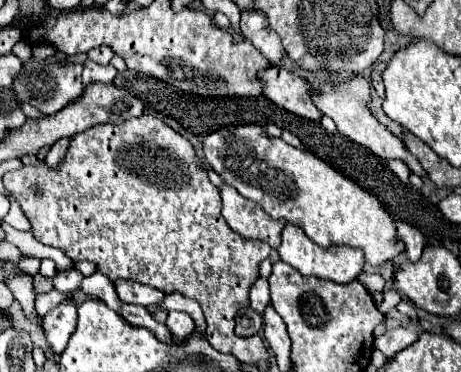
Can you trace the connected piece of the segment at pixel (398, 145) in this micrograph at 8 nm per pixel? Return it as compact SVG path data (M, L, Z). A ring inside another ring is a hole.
M354 75L348 83L342 83L342 85L338 85L338 87L318 85L318 89L320 89L320 95L314 97L316 107L320 107L320 111L322 111L324 115L328 115L328 117L332 117L332 119L336 121L338 131L340 131L344 137L348 137L348 139L352 139L354 143L370 149L374 155L378 155L378 157L382 157L382 159L400 159L400 161L404 161L404 163L410 167L410 171L416 173L420 179L426 175L424 169L422 169L422 165L418 163L418 159L412 157L412 153L404 147L404 143L402 143L396 135L392 135L382 123L378 123L376 117L370 113L370 109L368 109L370 85L368 85L368 81L366 81L362 75Z

